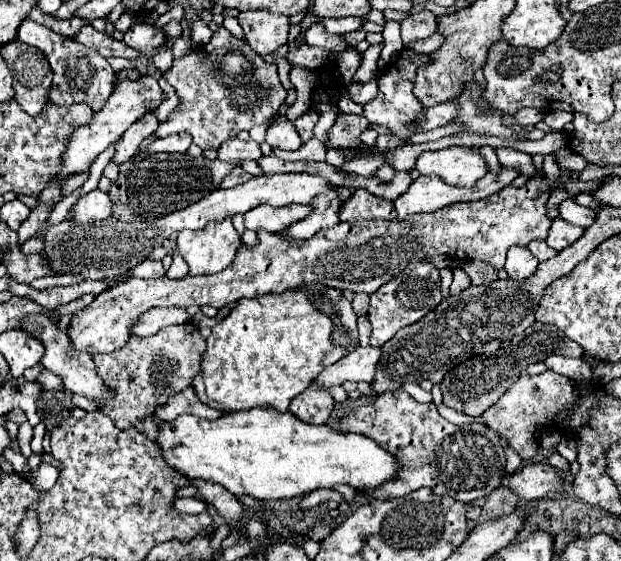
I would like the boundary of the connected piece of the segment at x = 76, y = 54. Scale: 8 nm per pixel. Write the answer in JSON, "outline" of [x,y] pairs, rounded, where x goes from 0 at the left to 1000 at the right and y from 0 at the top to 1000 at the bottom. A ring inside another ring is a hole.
{"outline":[[[40,32],[34,39],[34,46],[27,53],[27,68],[76,96],[76,107],[79,107],[82,125],[85,125],[85,153],[79,160],[76,182],[89,182],[89,185],[140,182],[150,200],[156,200],[169,189],[172,175],[185,160],[185,128],[163,96],[121,75],[118,68],[101,68],[98,61],[76,53],[72,46],[66,46],[47,32]]]}

